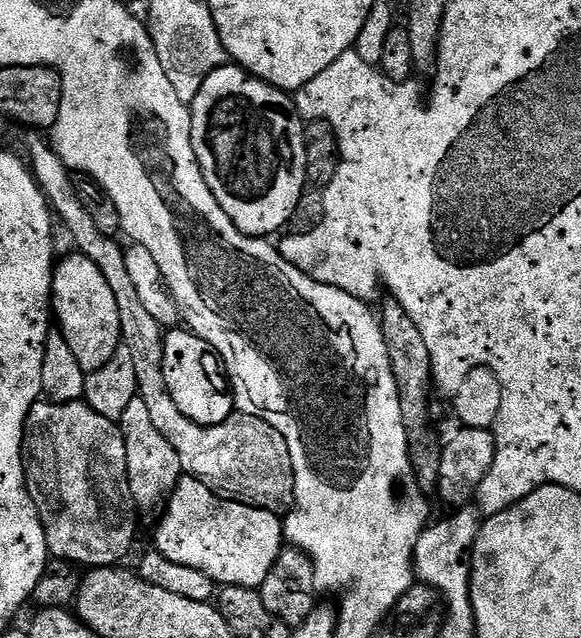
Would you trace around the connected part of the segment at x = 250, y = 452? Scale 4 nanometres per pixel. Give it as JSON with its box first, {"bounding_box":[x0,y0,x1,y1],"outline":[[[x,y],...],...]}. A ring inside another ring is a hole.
{"bounding_box":[26,134,295,512],"outline":[[[42,134],[28,135],[31,136],[27,139],[26,158],[29,160],[31,174],[39,182],[58,222],[60,219],[71,230],[71,235],[79,246],[76,247],[78,254],[89,257],[89,261],[93,261],[97,269],[105,273],[105,281],[108,282],[113,297],[117,297],[117,313],[121,317],[123,334],[121,345],[129,349],[137,369],[138,398],[145,401],[153,425],[160,431],[161,437],[165,437],[165,441],[169,441],[169,445],[177,449],[184,476],[201,481],[225,499],[266,511],[286,512],[295,498],[295,474],[285,437],[281,437],[281,433],[277,433],[277,429],[273,429],[273,425],[269,425],[269,421],[258,413],[232,413],[224,423],[202,427],[189,421],[189,417],[185,417],[185,413],[177,409],[173,397],[169,397],[169,389],[163,376],[165,328],[144,308],[144,303],[132,284],[132,278],[129,277],[124,248],[118,247],[112,236],[97,229],[93,217],[89,217],[85,205],[81,205],[81,199],[77,197],[71,168],[65,165],[65,161],[61,161],[54,146],[44,136],[44,140],[39,136]]]}

